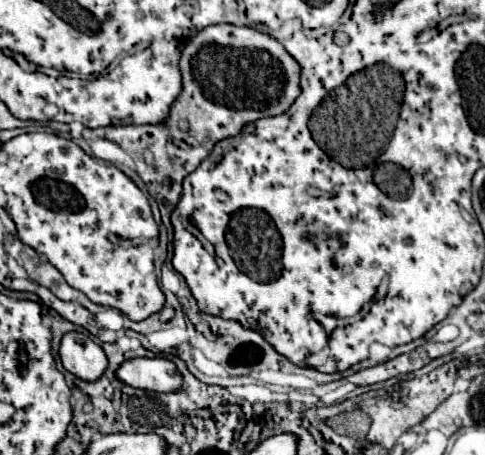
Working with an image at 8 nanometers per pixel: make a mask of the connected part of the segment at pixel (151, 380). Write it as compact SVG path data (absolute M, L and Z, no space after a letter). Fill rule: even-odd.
M132 358L124 360L116 370L116 380L142 390L172 392L182 386L182 376L178 374L174 362L166 358Z

